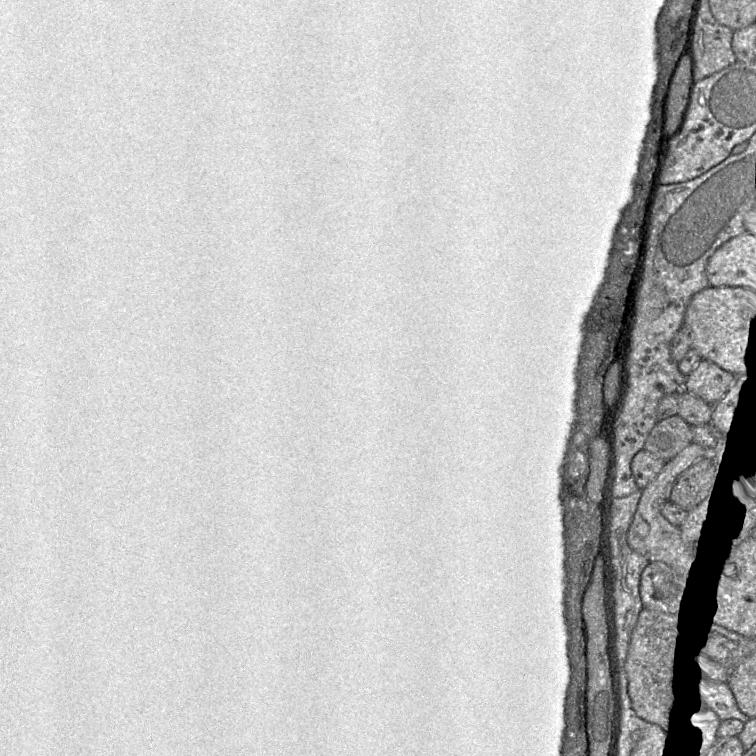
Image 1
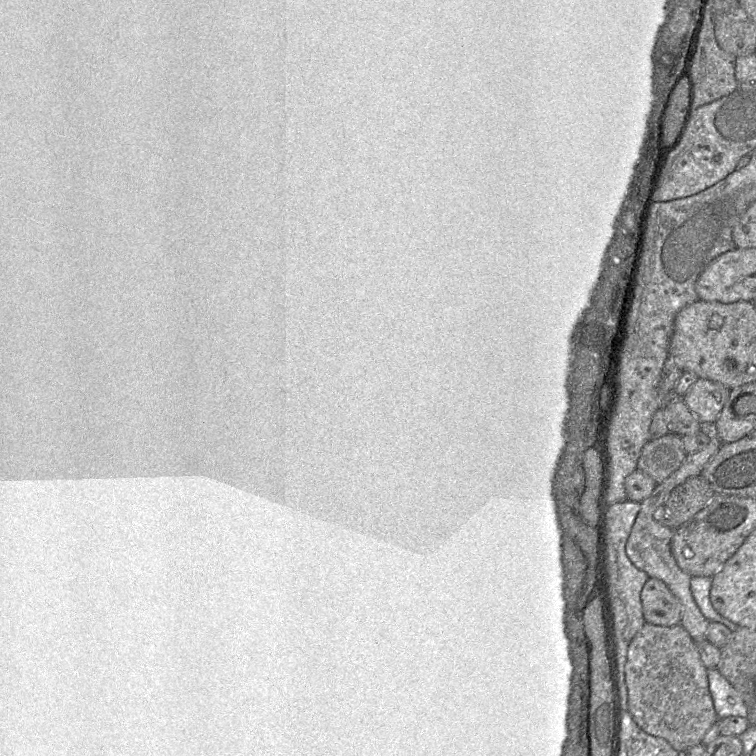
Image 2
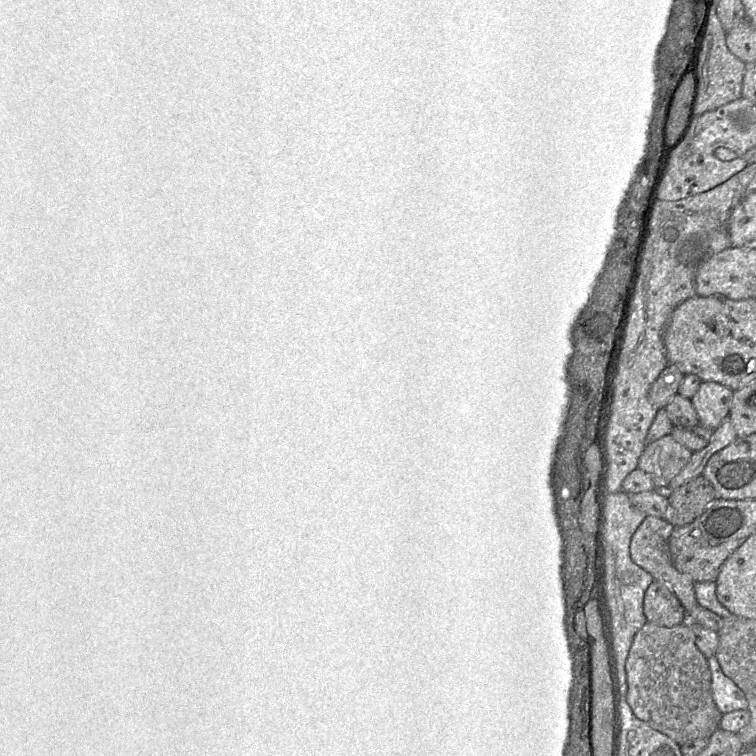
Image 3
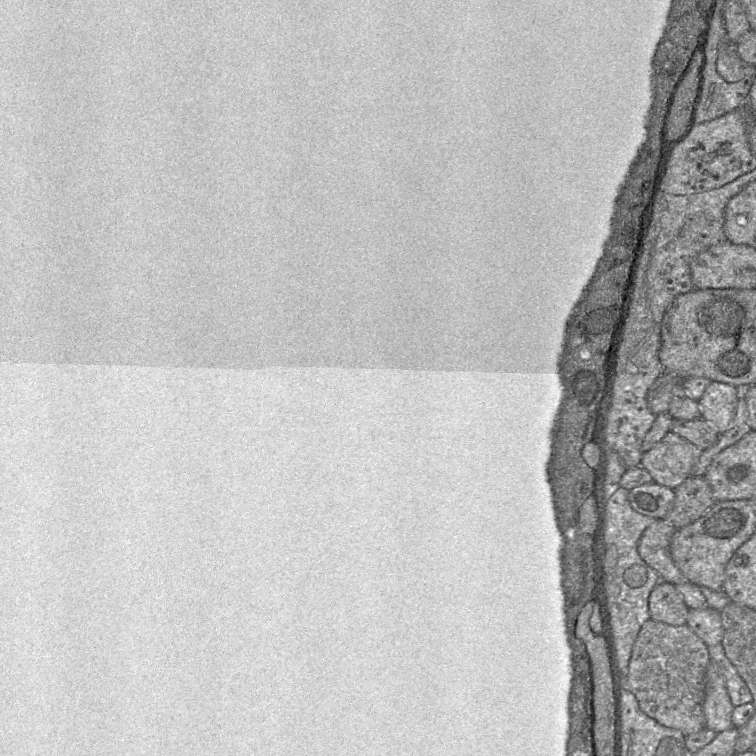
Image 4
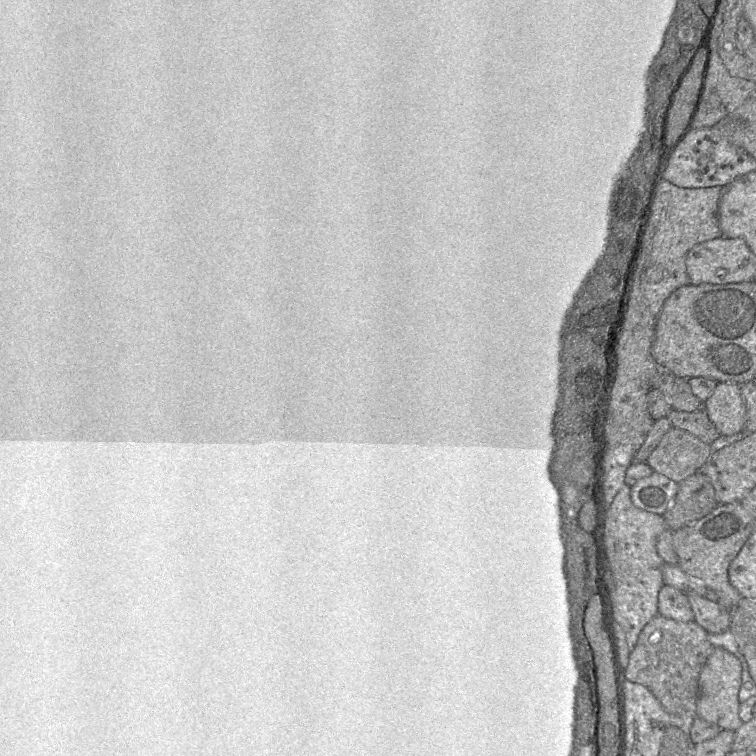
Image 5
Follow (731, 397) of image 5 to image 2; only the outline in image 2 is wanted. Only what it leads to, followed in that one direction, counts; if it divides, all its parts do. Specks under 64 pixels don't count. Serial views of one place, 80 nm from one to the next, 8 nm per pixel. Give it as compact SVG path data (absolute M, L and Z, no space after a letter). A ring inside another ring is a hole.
M699 378L682 399L704 427L712 427L729 397L729 392L730 389L719 382Z

